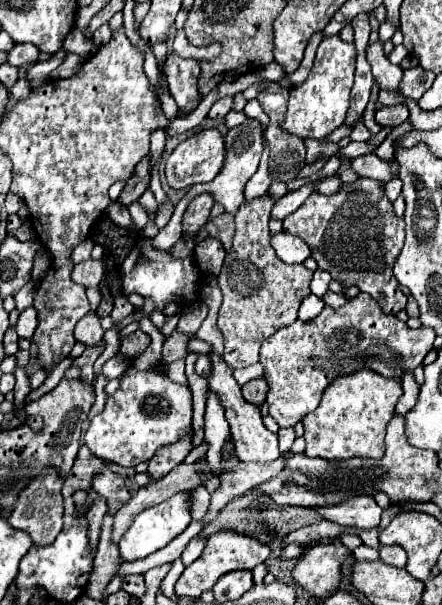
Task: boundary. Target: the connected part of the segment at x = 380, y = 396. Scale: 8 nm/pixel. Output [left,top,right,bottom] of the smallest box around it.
[304,368,402,460]

